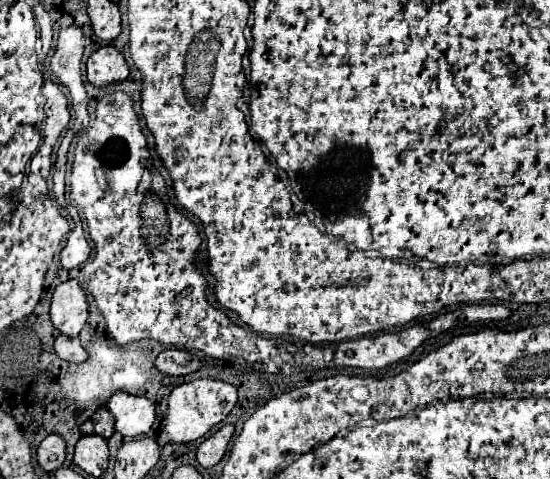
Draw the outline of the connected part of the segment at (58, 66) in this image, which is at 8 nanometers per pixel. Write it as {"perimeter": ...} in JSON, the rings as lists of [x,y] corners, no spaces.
{"perimeter":[[[69,26],[61,30],[55,54],[51,58],[51,70],[55,76],[61,80],[61,84],[69,90],[71,96],[71,106],[75,112],[73,128],[70,129],[58,148],[55,169],[60,170],[66,159],[69,146],[73,137],[81,130],[84,130],[89,124],[89,114],[87,114],[87,94],[83,88],[81,80],[81,56],[83,56],[83,30]]]}

